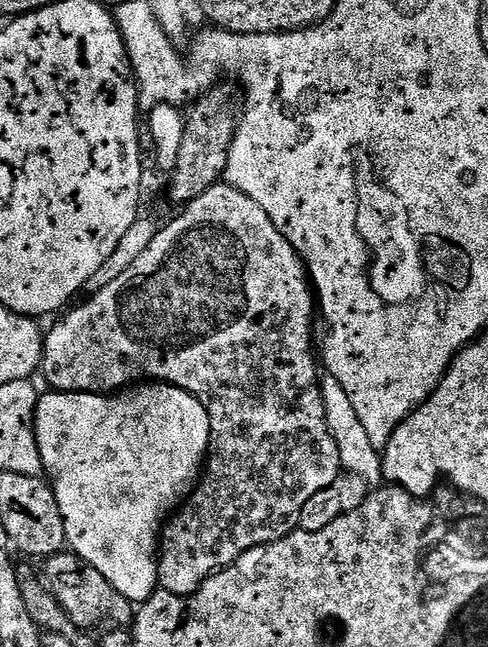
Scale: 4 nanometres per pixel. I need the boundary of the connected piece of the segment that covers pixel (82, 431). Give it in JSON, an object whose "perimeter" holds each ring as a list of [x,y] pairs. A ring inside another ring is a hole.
{"perimeter":[[[140,386],[135,390],[124,390],[119,394],[101,394],[99,392],[57,392],[48,390],[36,401],[36,441],[40,451],[40,461],[44,464],[44,472],[52,475],[54,493],[54,508],[59,513],[59,519],[64,526],[64,536],[70,547],[76,551],[77,561],[85,560],[87,567],[97,572],[121,595],[124,602],[133,600],[133,605],[139,606],[157,591],[156,561],[160,534],[166,521],[188,499],[196,487],[208,455],[208,437],[212,435],[208,412],[196,396],[191,396],[186,390],[171,386]]]}

